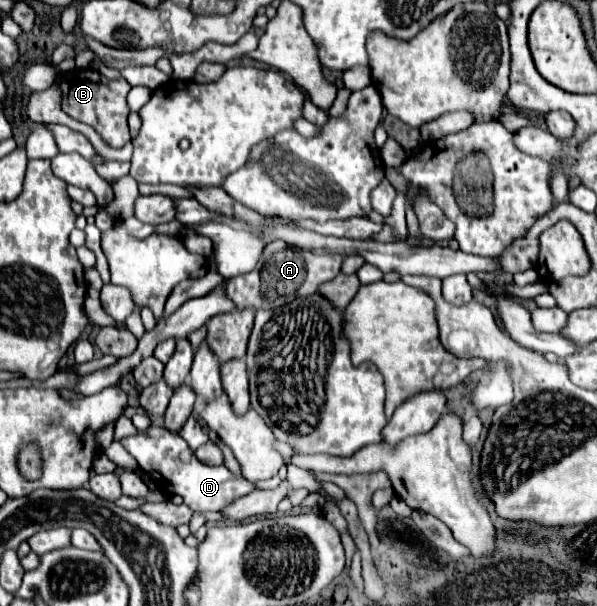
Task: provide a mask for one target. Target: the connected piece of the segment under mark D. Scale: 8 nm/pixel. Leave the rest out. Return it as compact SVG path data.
M150 426L148 434L136 434L122 438L120 444L138 460L138 466L156 476L156 482L160 486L166 486L168 494L180 494L184 498L184 504L192 508L194 512L206 512L206 510L222 510L236 498L254 492L256 484L246 480L244 476L232 474L226 466L206 466L202 464L190 446L180 438L178 434L168 432L164 426Z

